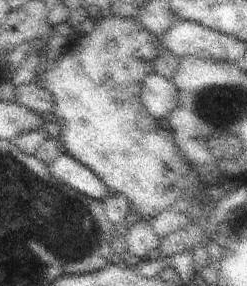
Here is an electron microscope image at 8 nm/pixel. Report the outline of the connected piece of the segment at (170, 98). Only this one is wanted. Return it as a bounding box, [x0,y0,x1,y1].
[140,73,180,123]

